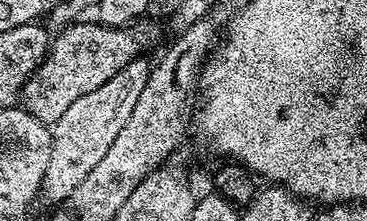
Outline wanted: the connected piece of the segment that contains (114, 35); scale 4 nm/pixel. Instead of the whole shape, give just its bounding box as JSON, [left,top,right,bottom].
[21,20,150,127]

